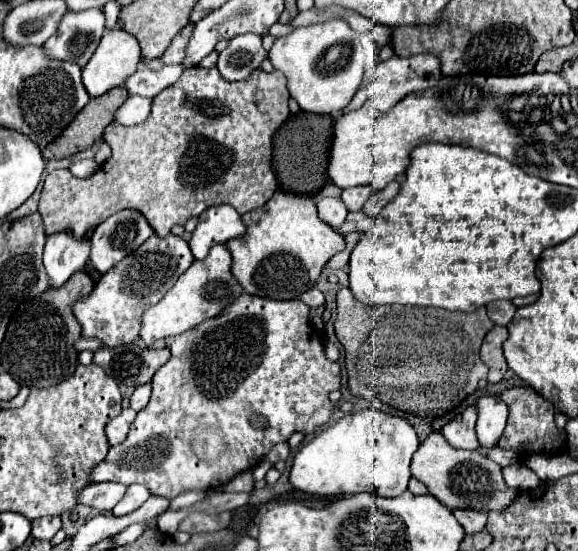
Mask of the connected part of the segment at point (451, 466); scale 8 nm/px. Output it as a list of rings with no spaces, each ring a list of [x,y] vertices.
[[[432,432],[412,458],[412,476],[426,484],[428,492],[450,510],[478,510],[478,512],[504,512],[514,504],[518,492],[504,482],[502,466],[486,458],[484,452],[454,450],[440,432]]]

